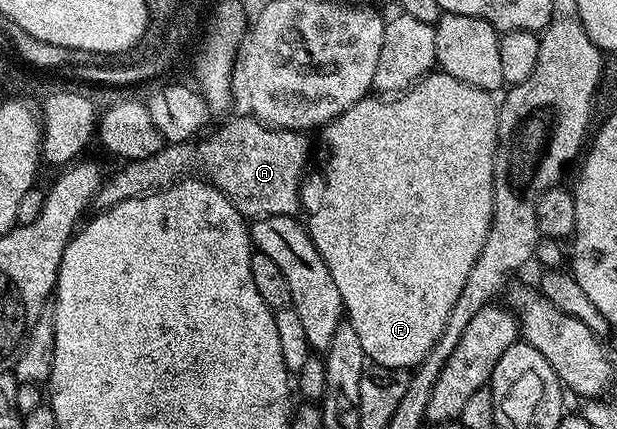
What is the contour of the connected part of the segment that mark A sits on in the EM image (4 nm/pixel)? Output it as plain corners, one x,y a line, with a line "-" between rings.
244,113
223,123
208,139
185,143
167,143
153,157
132,159
119,165
104,178
103,186
95,194
94,206
110,209
118,203
153,193
188,177
205,177
206,182
225,193
229,201
248,221
282,215
298,216
299,182
307,167
307,143
297,131
280,131
268,127
250,114

